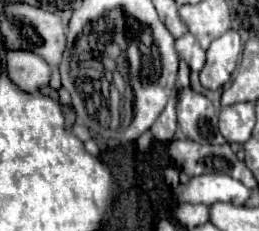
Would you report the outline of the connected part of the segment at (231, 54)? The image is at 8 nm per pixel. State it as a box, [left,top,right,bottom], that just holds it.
[199,30,243,90]

